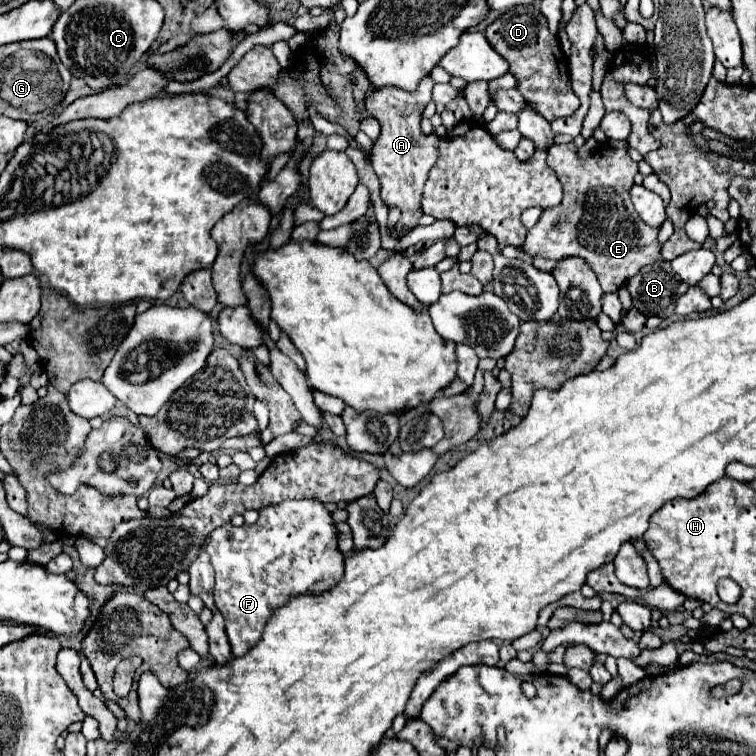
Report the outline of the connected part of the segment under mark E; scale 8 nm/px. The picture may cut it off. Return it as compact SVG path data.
M572 143L552 145L548 165L564 185L564 199L556 209L544 209L540 221L528 231L524 245L518 247L522 253L554 261L568 255L584 257L606 293L618 291L644 265L660 261L660 227L646 225L630 201L628 187L638 165L624 149L600 147L590 157L580 159Z

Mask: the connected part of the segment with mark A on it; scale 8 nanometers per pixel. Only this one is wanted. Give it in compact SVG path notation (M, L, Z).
M424 77L424 81L420 81L416 93L404 93L400 89L378 89L378 91L372 91L364 101L366 111L382 127L382 133L374 141L368 157L380 179L382 201L388 207L398 207L402 213L400 221L394 227L396 233L402 233L406 227L416 227L418 219L422 217L422 207L420 207L422 189L424 189L428 171L434 167L434 163L438 159L440 137L436 133L424 135L422 127L420 127L422 111L424 111L426 103L432 99L432 85L434 85L434 81L430 77Z

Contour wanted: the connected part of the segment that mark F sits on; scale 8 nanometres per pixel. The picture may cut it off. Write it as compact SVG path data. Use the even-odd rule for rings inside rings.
M300 499L300 501L282 501L260 509L260 519L254 525L236 527L232 523L214 529L206 551L212 559L216 571L214 599L216 607L224 615L228 641L232 645L234 657L244 657L254 645L258 645L262 631L276 609L286 605L290 597L298 595L322 595L344 577L344 555L338 549L336 521L320 499Z

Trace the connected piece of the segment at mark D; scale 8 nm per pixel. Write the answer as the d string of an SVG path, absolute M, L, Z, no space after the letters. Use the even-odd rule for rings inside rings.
M518 5L506 11L504 17L486 27L486 39L494 51L508 61L508 73L512 73L518 81L516 89L538 115L552 123L554 119L568 117L578 109L580 101L574 97L570 87L568 59L560 47L558 37L548 31L546 17L536 5Z

